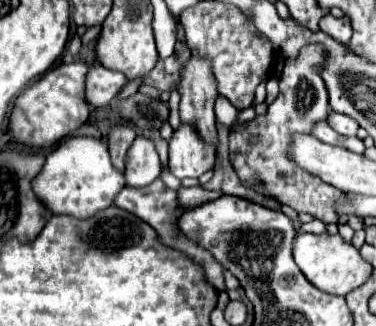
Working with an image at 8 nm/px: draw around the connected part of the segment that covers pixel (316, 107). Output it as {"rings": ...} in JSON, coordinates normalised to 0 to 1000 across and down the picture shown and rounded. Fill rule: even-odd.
{"rings":[[[814,141],[793,178],[766,184],[745,233],[745,288],[713,325],[713,344],[702,356],[681,356],[665,374],[612,393],[606,429],[612,503],[638,552],[691,546],[691,558],[702,558],[702,583],[713,583],[713,595],[745,626],[766,626],[787,650],[814,650],[862,687],[878,687],[904,675],[904,656],[894,656],[894,620],[915,607],[915,589],[862,564],[851,546],[809,521],[793,521],[787,497],[766,485],[766,436],[777,436],[777,411],[830,411],[830,387],[867,368],[878,344],[872,282],[862,245],[846,227],[856,178],[862,153],[851,141]],[[660,423],[691,423],[691,436],[681,436],[681,448],[660,448]]]}

